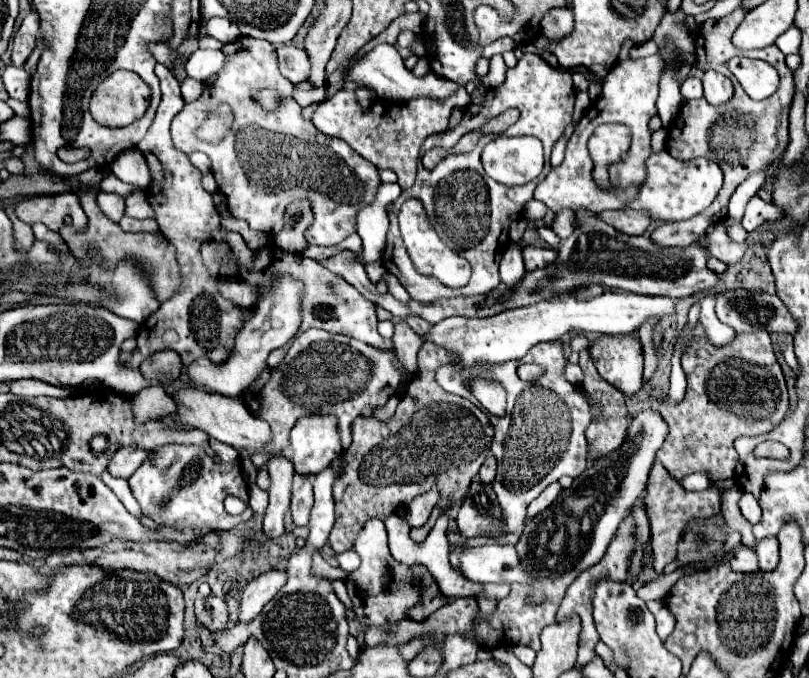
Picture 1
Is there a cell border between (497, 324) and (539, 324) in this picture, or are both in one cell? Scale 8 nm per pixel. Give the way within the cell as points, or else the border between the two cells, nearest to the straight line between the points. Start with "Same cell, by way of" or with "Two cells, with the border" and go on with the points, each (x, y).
Same cell, by way of (518, 325)

